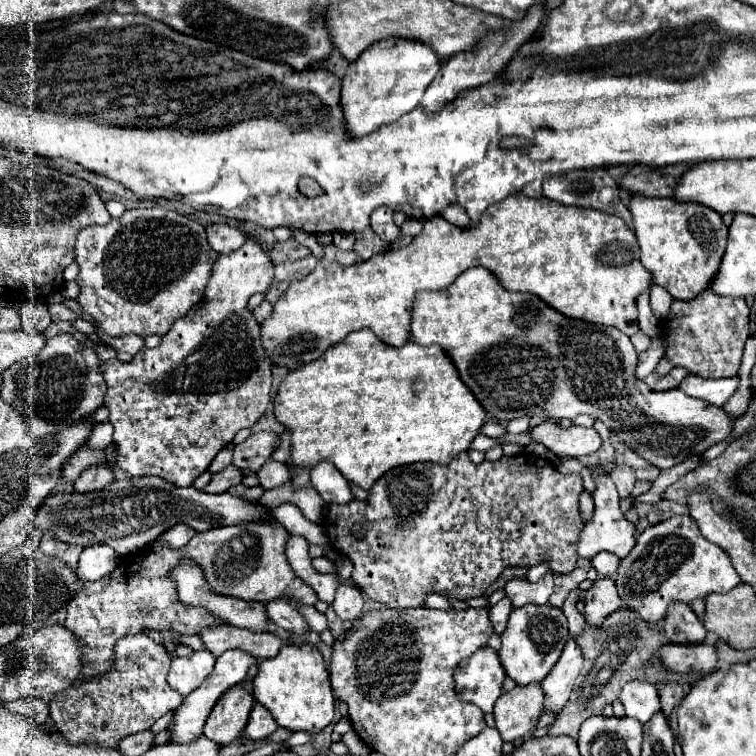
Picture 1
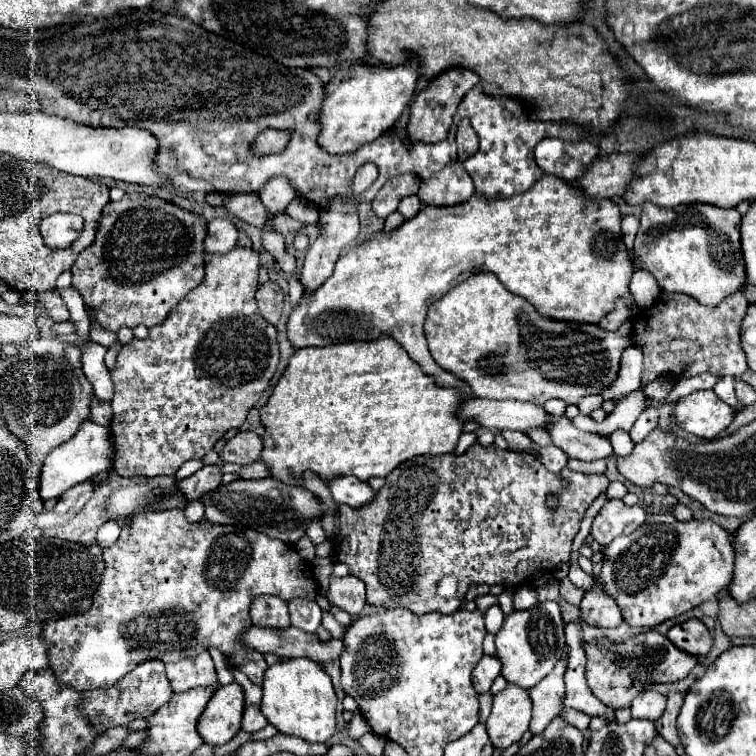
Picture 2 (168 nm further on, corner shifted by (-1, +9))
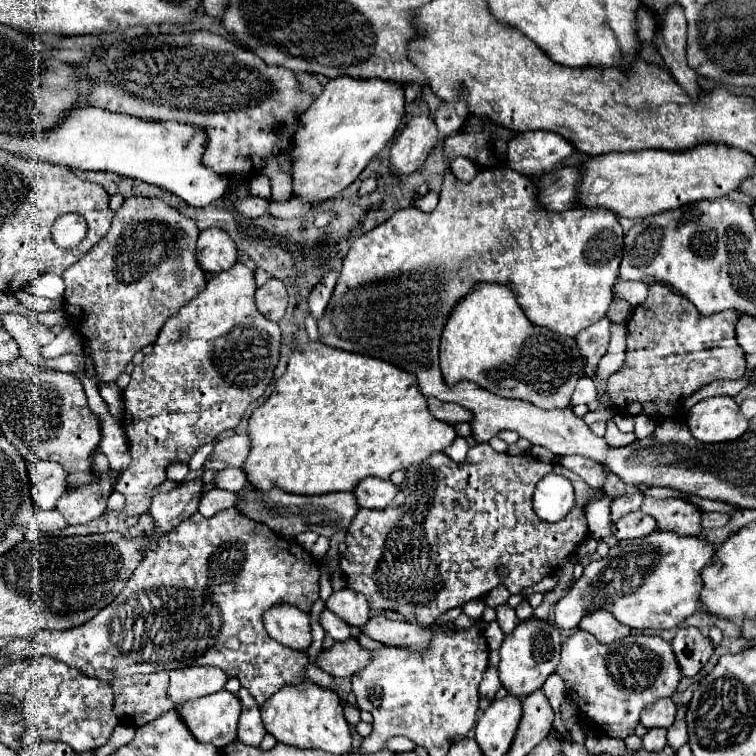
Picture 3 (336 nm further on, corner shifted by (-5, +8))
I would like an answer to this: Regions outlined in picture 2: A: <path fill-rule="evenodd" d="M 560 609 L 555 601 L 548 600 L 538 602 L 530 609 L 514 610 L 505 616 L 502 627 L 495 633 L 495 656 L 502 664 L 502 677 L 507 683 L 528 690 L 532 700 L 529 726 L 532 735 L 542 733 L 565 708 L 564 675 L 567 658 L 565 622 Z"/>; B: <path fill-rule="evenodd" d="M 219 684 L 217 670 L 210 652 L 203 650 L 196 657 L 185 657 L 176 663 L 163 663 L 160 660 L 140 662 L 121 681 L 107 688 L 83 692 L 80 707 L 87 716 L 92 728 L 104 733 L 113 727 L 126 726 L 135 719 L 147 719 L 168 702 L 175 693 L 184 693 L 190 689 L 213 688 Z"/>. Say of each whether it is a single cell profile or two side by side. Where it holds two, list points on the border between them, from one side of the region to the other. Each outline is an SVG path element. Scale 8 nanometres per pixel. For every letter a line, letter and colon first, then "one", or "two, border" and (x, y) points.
A: two, border (565, 654), (547, 675), (528, 690)
B: two, border (165, 664), (164, 672), (173, 693)

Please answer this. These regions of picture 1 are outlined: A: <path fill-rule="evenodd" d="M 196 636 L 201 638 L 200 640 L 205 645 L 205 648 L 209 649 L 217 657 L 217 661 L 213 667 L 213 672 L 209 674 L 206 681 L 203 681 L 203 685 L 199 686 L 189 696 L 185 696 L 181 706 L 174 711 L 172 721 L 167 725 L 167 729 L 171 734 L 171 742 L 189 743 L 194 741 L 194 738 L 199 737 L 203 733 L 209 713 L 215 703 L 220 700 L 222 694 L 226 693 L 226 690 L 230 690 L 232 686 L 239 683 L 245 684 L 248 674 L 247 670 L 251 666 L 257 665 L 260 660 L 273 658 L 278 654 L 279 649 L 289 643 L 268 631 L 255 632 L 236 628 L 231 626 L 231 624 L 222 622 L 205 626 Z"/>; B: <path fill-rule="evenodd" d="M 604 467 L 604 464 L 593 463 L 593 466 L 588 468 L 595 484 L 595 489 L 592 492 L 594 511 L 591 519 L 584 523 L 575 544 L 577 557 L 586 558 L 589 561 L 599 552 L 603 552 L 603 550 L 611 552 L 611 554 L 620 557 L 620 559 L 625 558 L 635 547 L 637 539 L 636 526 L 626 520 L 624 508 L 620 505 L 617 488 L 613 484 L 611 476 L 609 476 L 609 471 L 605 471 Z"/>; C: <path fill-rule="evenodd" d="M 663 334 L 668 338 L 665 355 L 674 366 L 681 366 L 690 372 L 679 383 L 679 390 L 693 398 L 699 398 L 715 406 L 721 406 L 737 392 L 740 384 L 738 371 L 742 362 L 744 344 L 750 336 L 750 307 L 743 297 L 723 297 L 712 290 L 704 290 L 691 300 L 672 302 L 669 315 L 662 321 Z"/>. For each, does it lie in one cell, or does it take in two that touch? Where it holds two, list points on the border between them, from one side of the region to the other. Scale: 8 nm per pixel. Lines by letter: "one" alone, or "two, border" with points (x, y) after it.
A: two, border (217, 657), (226, 649), (237, 648), (243, 649), (259, 660)
B: one
C: two, border (690, 374), (706, 378), (737, 376)

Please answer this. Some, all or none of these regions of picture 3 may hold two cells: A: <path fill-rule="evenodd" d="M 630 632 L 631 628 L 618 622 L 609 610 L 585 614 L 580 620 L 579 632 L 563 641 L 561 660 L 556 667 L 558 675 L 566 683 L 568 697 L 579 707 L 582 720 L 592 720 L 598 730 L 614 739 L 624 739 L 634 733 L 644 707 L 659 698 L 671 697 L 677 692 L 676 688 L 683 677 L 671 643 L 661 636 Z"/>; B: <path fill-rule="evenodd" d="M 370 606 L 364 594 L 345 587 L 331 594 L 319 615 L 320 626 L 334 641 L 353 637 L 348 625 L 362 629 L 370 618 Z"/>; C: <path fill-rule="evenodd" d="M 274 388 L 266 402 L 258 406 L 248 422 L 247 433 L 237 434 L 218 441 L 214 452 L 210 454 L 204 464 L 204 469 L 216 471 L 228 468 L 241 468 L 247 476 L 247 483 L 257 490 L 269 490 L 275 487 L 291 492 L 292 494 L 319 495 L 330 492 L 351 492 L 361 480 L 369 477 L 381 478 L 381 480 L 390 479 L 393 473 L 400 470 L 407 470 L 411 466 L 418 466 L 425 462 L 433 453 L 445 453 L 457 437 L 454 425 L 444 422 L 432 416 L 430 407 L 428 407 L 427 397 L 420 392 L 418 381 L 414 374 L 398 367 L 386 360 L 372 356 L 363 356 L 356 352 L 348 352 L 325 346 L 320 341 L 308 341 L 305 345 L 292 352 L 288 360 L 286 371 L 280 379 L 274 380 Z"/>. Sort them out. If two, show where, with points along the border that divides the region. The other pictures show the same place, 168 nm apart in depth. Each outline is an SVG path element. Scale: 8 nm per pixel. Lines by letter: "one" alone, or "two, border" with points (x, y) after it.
A: two, border (579, 630), (591, 633), (601, 642), (613, 641), (630, 634)
B: two, border (325, 608), (327, 607), (335, 613), (347, 625)
C: two, border (247, 432), (250, 438), (250, 448), (242, 466), (243, 468)

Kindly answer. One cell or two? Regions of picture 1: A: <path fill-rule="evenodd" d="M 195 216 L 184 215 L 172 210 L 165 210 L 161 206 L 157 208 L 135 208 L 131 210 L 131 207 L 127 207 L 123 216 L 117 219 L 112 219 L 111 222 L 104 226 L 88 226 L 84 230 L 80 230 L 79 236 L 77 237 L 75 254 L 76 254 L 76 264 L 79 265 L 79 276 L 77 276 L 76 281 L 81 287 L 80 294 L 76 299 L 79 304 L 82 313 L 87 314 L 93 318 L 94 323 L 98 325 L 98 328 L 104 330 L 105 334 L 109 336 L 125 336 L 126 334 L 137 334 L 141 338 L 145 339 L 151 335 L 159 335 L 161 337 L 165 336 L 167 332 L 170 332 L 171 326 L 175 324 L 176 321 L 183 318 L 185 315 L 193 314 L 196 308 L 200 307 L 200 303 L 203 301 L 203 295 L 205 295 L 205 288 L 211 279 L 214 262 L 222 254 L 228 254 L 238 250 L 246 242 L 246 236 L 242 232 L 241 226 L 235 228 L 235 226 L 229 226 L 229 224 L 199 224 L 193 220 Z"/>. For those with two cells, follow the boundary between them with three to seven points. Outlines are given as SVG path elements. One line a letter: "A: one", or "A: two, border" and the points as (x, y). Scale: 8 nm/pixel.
A: two, border (205, 224), (207, 243), (219, 255)

